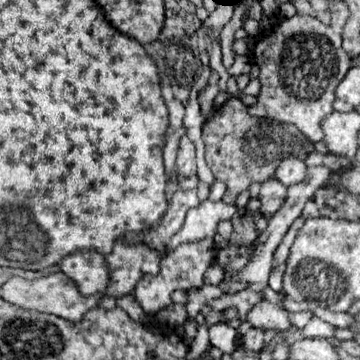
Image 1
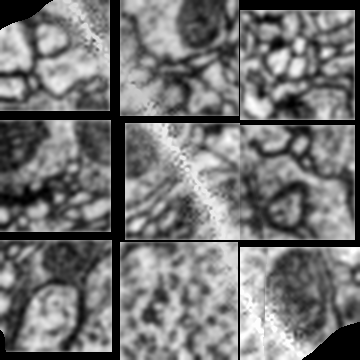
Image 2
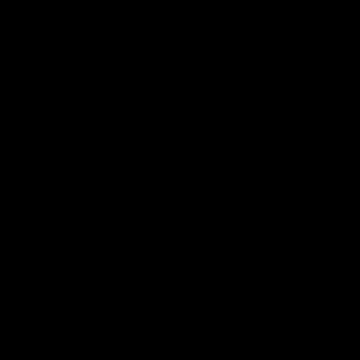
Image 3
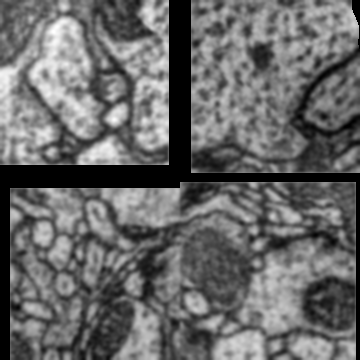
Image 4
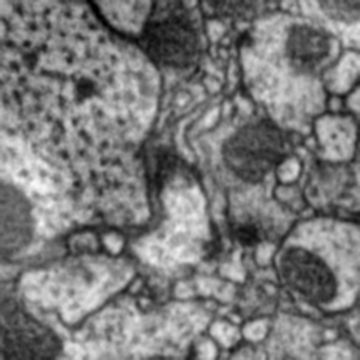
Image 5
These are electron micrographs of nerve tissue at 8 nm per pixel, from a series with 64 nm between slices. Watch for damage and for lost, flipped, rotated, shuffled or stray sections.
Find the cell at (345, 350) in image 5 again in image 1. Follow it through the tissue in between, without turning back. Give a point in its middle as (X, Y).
(308, 352)

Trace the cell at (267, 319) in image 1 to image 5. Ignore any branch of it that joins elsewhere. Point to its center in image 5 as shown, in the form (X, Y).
(225, 292)

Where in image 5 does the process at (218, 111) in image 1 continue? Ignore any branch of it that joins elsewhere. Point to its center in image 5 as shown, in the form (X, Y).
(254, 214)

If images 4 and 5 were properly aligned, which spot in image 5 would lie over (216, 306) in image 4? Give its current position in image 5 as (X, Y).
(291, 153)

